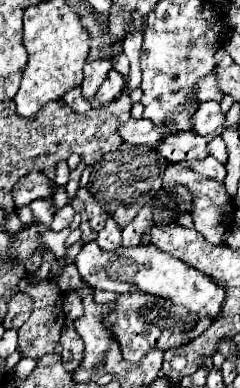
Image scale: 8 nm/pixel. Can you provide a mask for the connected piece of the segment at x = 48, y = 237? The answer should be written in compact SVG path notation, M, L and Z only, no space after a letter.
M38 223L38 228L42 235L42 243L52 250L57 258L64 258L65 241L70 234L70 229L66 228L62 231L54 232L40 223Z

